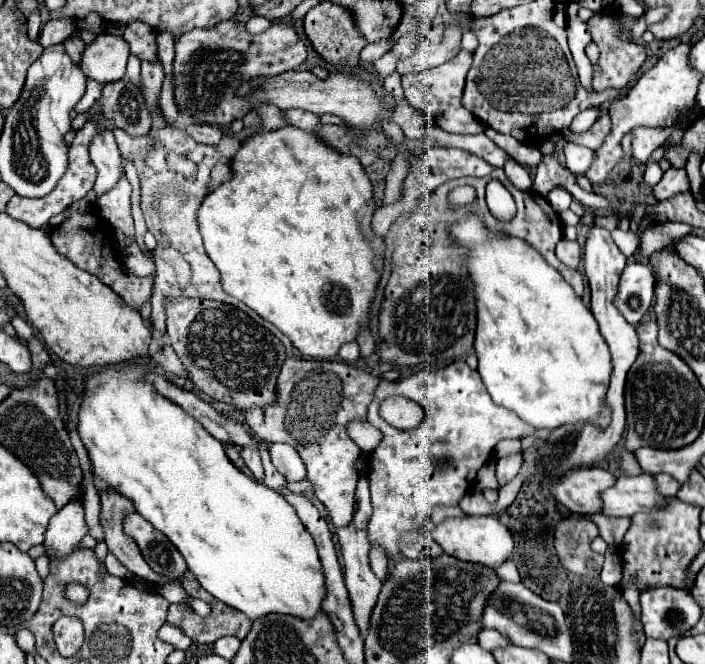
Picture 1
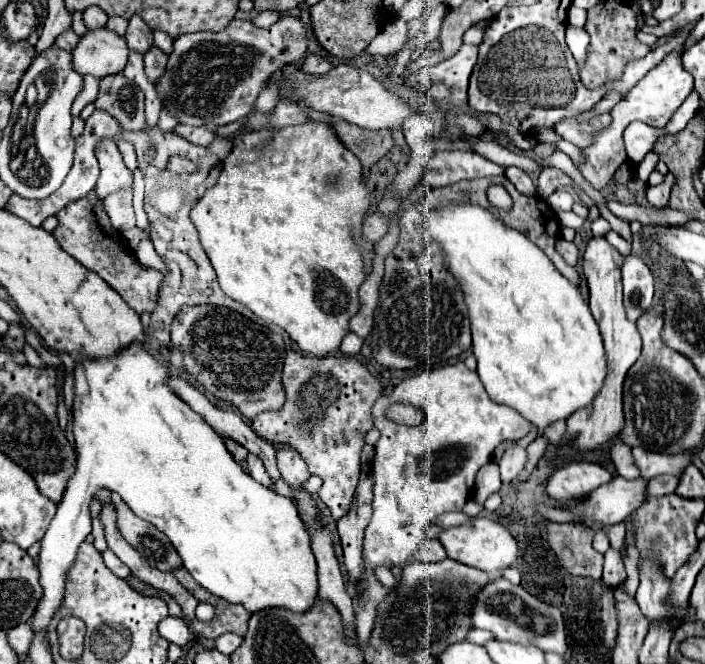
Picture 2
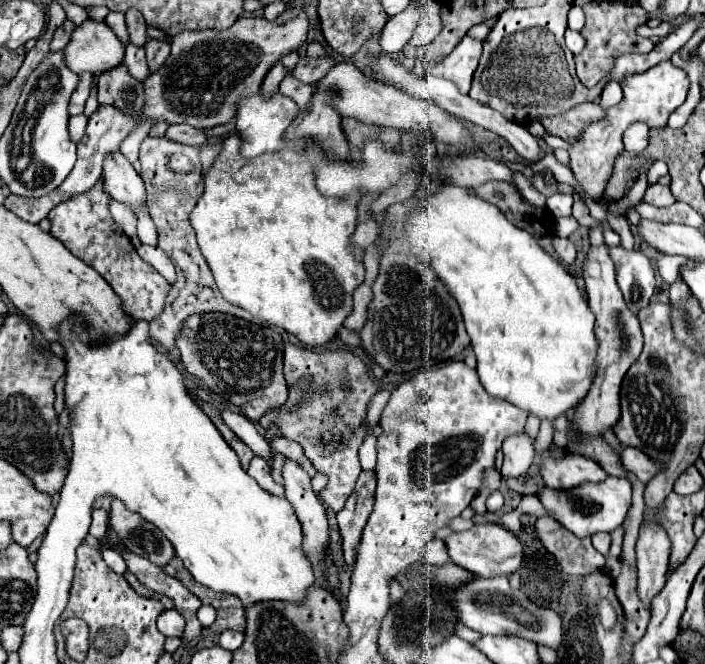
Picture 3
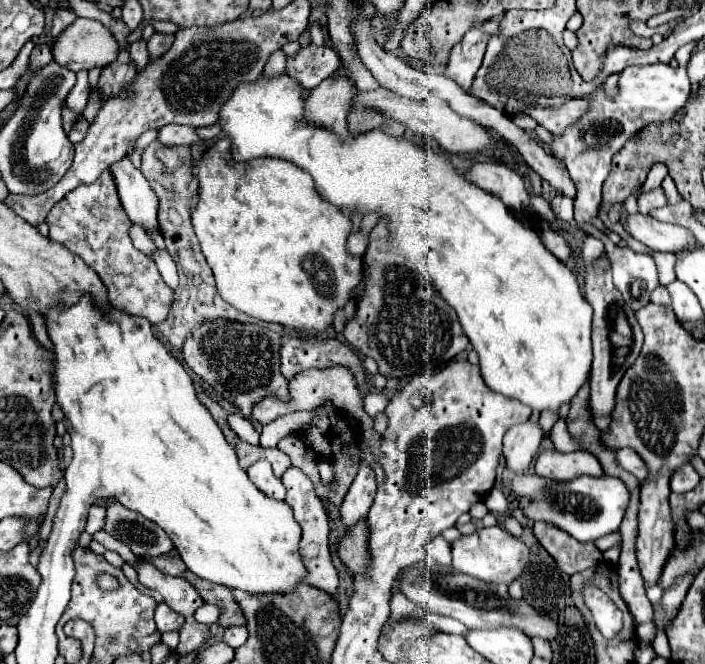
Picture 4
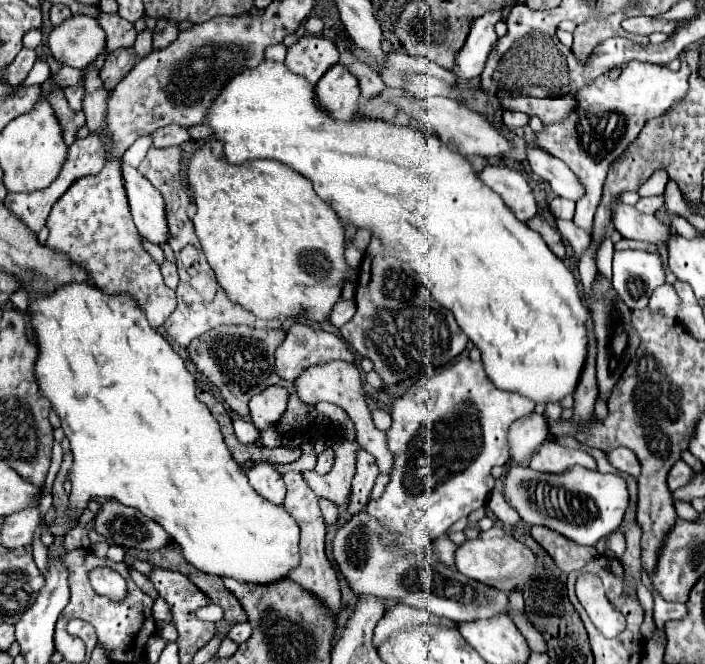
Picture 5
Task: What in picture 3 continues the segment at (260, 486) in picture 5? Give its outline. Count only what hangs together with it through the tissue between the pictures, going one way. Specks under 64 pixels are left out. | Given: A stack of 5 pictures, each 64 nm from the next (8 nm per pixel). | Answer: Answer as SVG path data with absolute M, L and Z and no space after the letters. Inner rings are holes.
M258 456L252 458L250 462L250 468L248 468L248 474L268 492L276 494L276 496L284 496L284 488L278 486L274 480L272 480L272 474L270 474L270 466L264 464L264 460L260 460Z

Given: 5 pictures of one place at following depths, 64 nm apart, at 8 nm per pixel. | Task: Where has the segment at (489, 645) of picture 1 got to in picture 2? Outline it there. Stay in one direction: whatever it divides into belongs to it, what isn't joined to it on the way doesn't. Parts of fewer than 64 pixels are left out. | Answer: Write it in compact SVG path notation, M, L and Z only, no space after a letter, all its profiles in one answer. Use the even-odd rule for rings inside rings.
M470 630L470 632L468 632L468 640L474 642L474 644L484 646L486 642L494 640L494 634L490 634L490 632L486 632L486 630Z

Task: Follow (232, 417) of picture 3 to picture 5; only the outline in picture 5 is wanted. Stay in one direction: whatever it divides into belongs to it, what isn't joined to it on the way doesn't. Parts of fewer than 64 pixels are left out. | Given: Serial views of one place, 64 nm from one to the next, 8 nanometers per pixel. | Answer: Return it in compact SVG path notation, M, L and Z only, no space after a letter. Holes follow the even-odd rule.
M236 416L232 422L234 422L236 436L238 436L238 440L240 440L240 442L244 442L244 444L252 444L252 442L256 442L256 440L258 440L260 432L256 430L256 426L254 426L250 420L244 420L244 418Z

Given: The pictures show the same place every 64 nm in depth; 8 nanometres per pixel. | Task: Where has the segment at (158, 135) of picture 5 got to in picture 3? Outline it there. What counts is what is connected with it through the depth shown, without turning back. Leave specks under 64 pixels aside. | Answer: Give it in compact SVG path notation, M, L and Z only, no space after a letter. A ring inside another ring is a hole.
M172 124L172 126L168 128L166 136L168 136L170 140L182 142L182 144L190 144L190 146L202 146L202 144L206 142L204 130L198 130L198 128L186 126L186 124Z

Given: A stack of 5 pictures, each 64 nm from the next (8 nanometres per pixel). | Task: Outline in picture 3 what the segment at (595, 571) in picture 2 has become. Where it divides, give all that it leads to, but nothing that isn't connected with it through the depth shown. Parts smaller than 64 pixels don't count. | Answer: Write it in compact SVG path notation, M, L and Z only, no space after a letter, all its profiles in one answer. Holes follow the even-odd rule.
M538 518L536 530L544 548L556 556L564 572L574 576L602 572L604 556L592 546L590 538L578 538L560 522L550 518Z

